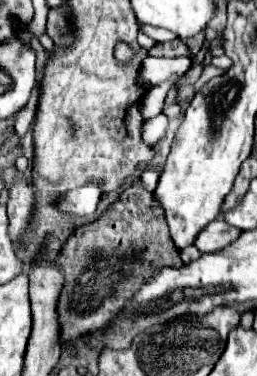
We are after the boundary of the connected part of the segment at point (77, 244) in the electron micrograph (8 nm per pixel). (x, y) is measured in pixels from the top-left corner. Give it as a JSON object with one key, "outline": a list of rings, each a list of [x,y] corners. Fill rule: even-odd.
{"outline":[[[136,180],[102,212],[102,216],[74,228],[62,246],[62,254],[58,258],[58,266],[66,276],[58,302],[62,340],[76,338],[110,324],[110,320],[118,316],[118,308],[126,304],[126,296],[130,296],[130,292],[138,292],[138,284],[150,276],[150,268],[154,268],[154,264],[176,268],[184,262],[170,240],[170,232],[166,230],[162,204],[158,204],[154,192],[148,192],[142,186],[142,180]]]}

